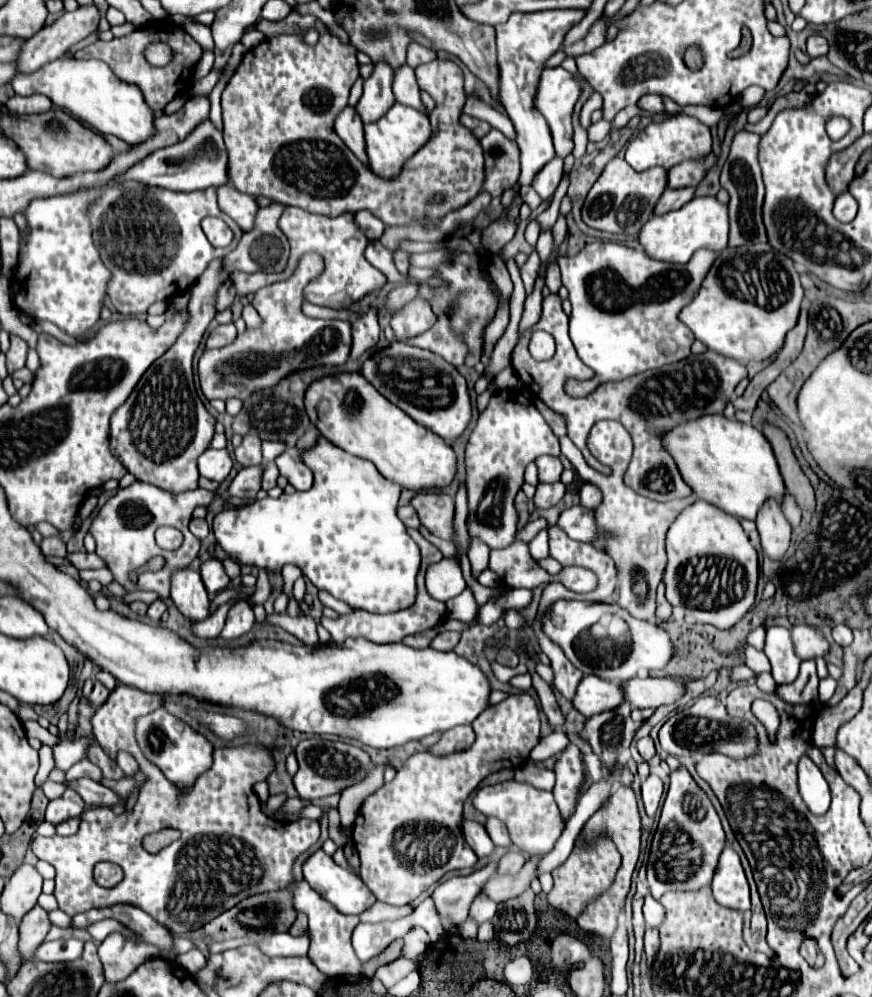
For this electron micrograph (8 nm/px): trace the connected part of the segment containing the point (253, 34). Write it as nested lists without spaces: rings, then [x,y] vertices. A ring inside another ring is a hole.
[[[256,30],[246,32],[241,42],[247,49],[252,49],[265,39],[264,35]]]

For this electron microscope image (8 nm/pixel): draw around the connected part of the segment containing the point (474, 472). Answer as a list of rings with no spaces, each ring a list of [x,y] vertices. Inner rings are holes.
[[[496,391],[488,407],[480,413],[476,429],[466,447],[466,489],[468,489],[468,533],[490,549],[512,545],[518,515],[514,497],[524,483],[524,469],[540,455],[558,455],[558,437],[534,407],[534,403],[518,391]]]

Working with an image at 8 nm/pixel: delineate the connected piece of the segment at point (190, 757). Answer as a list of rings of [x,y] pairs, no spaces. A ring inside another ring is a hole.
[[[156,709],[150,715],[138,717],[136,739],[146,759],[150,759],[166,777],[176,777],[176,785],[180,789],[192,785],[194,779],[212,765],[212,745],[208,739],[194,733],[186,723],[166,713],[164,709]]]

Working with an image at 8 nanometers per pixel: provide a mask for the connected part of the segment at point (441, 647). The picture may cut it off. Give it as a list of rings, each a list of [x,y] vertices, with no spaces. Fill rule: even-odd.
[[[444,631],[444,633],[438,633],[438,635],[432,639],[430,647],[432,647],[432,649],[436,649],[436,651],[452,651],[452,649],[456,647],[458,639],[460,639],[460,633]]]

